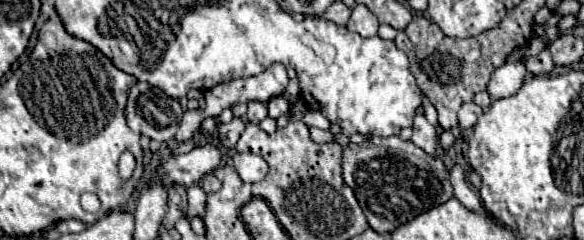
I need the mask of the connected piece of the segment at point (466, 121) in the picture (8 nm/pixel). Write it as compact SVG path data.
M466 102L460 112L458 112L458 120L460 120L460 128L472 128L476 124L476 120L480 118L482 108L474 102Z

